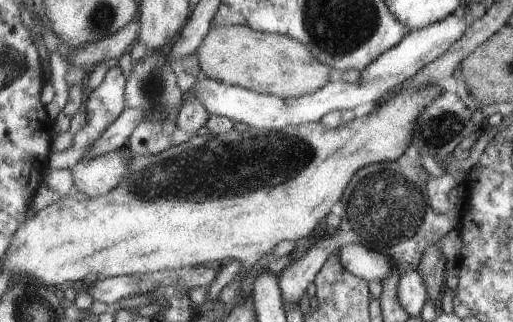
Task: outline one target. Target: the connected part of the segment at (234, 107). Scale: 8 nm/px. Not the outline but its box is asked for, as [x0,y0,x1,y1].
[178,16,473,129]

